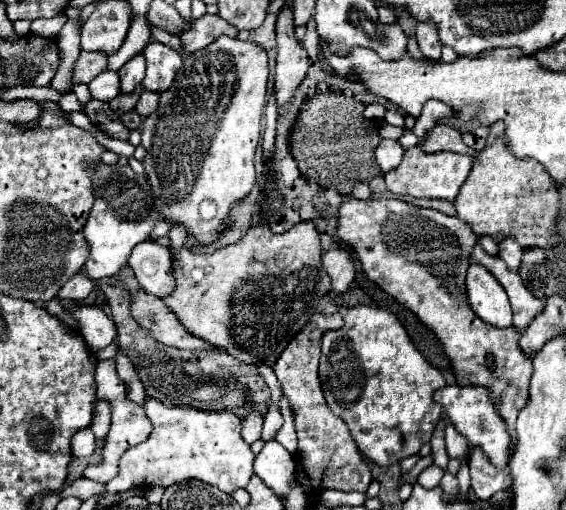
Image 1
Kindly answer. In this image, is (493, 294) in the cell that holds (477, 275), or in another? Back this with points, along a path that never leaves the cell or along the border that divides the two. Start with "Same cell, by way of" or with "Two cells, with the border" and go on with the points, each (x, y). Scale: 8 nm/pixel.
Same cell, by way of (490, 281)

